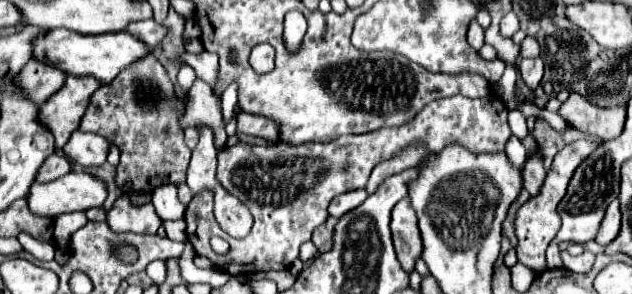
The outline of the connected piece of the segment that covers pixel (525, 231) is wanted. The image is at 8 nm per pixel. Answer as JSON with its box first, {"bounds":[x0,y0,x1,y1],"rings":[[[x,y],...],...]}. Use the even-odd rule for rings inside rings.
{"bounds":[516,140,600,272],"rings":[[[576,140],[572,144],[566,144],[552,162],[552,168],[548,170],[546,182],[540,190],[540,194],[536,198],[530,198],[524,206],[520,206],[518,214],[516,214],[516,236],[518,236],[518,262],[522,262],[524,266],[532,268],[534,272],[542,272],[546,270],[546,248],[548,244],[554,240],[554,236],[560,230],[560,214],[558,214],[558,204],[566,194],[570,176],[574,174],[574,168],[578,168],[578,164],[582,164],[582,160],[586,160],[586,156],[590,156],[600,144],[598,142],[590,142],[590,140]]]}

